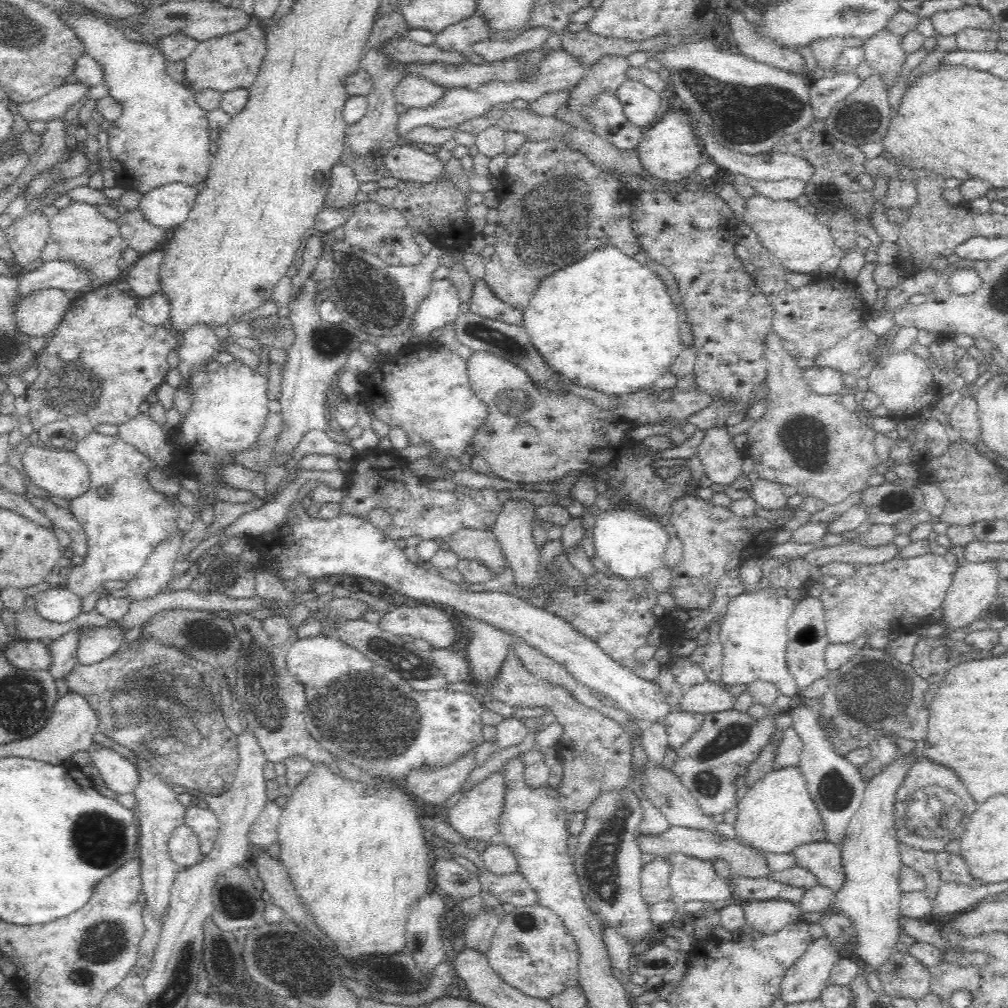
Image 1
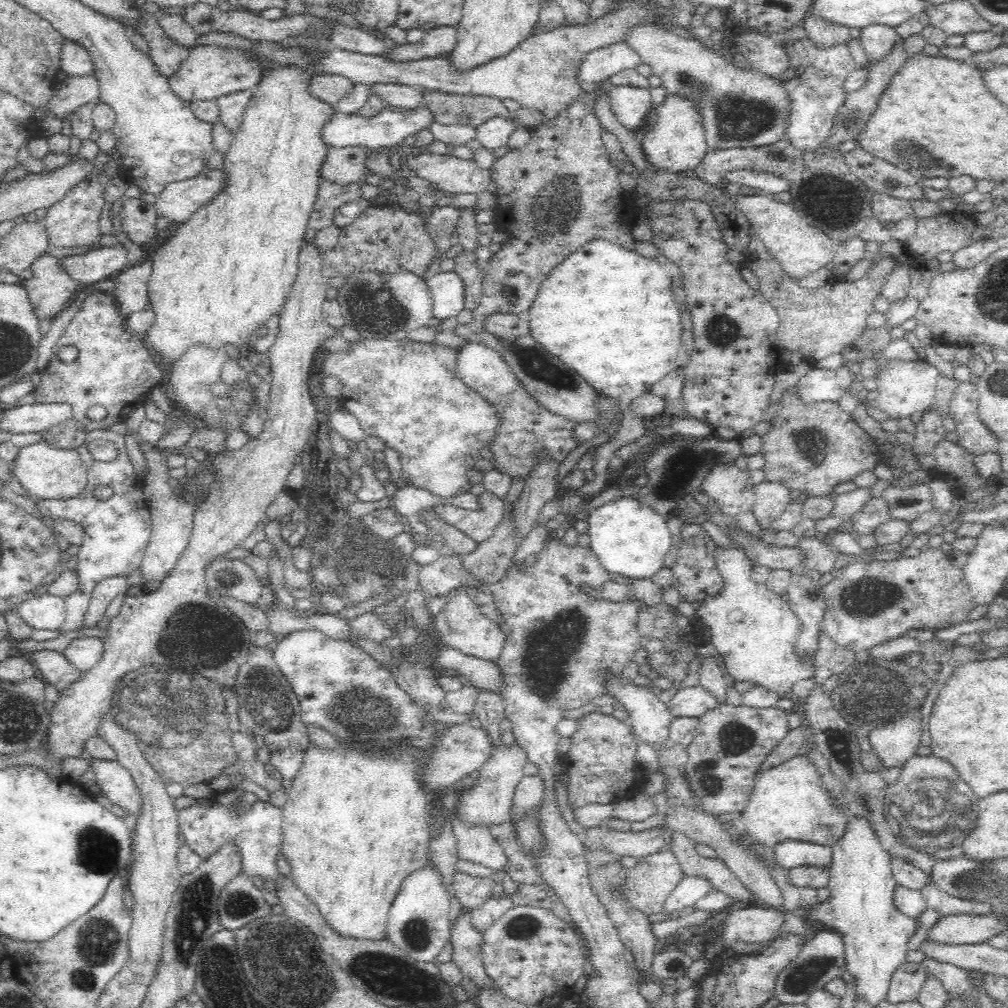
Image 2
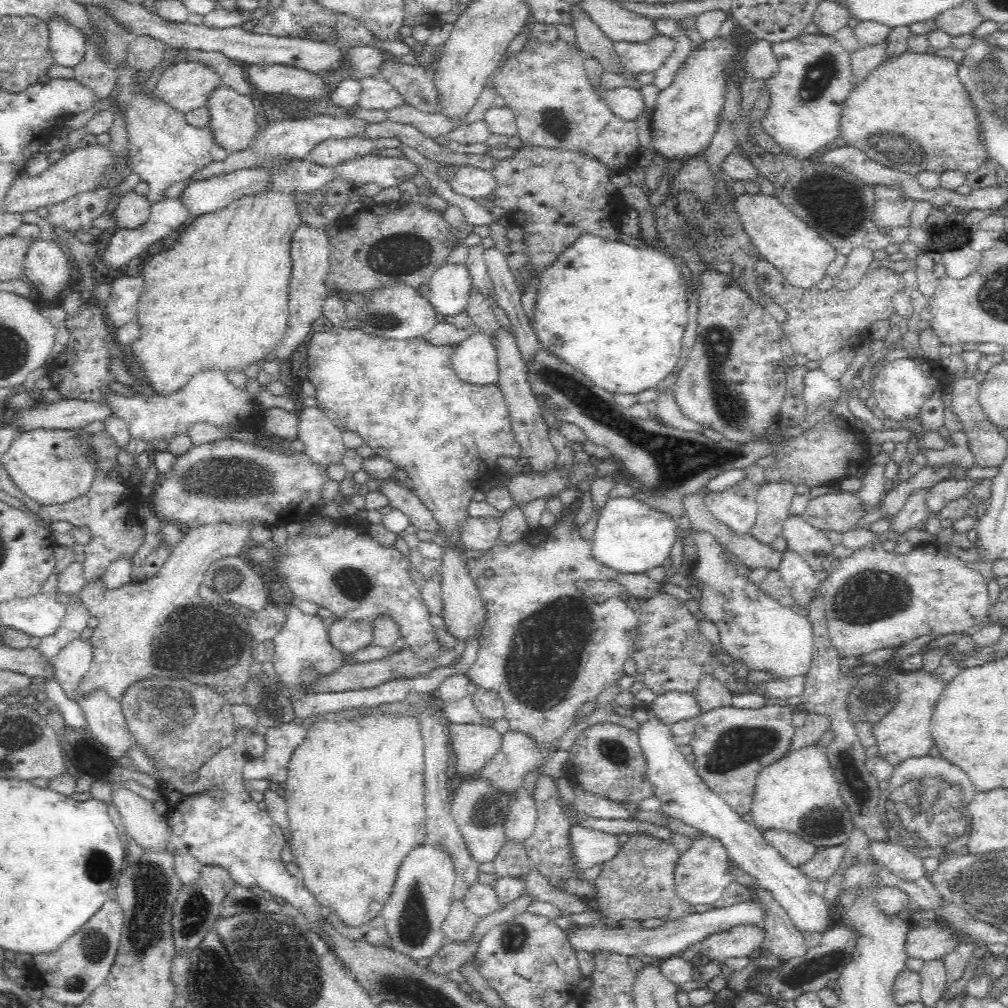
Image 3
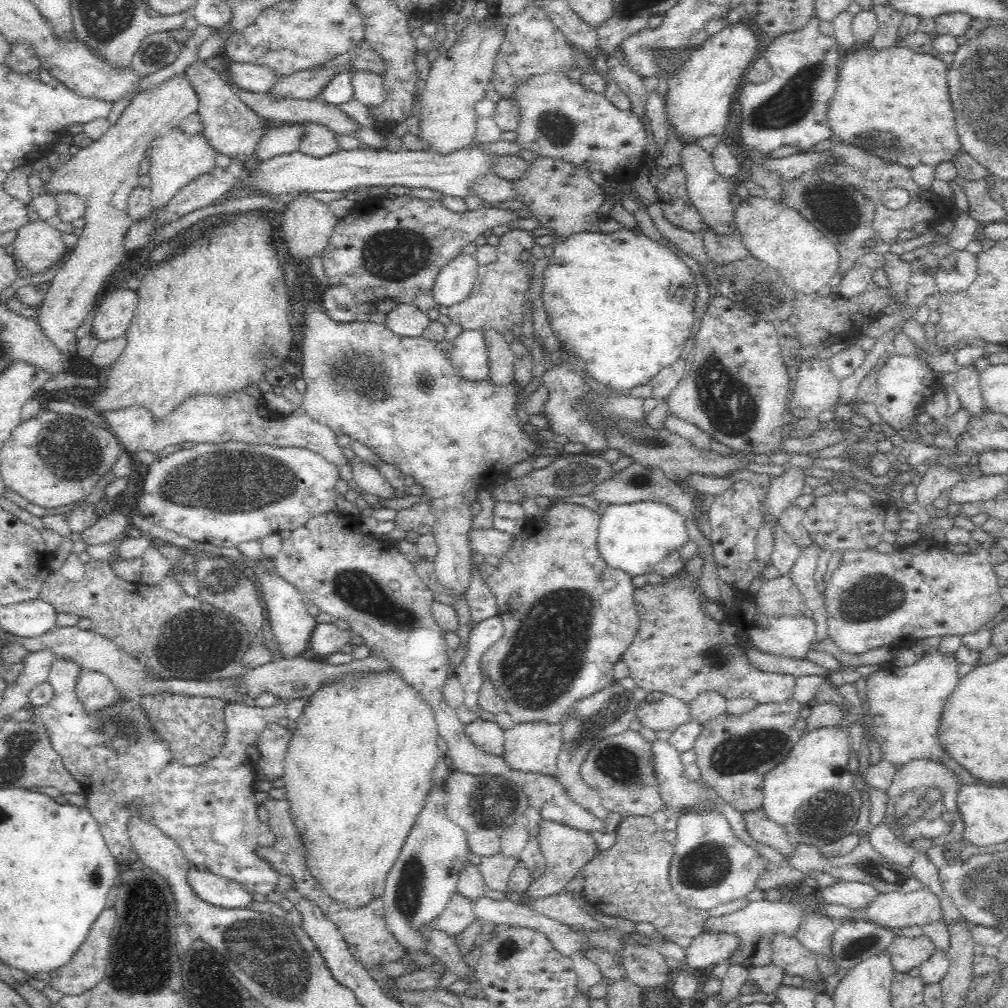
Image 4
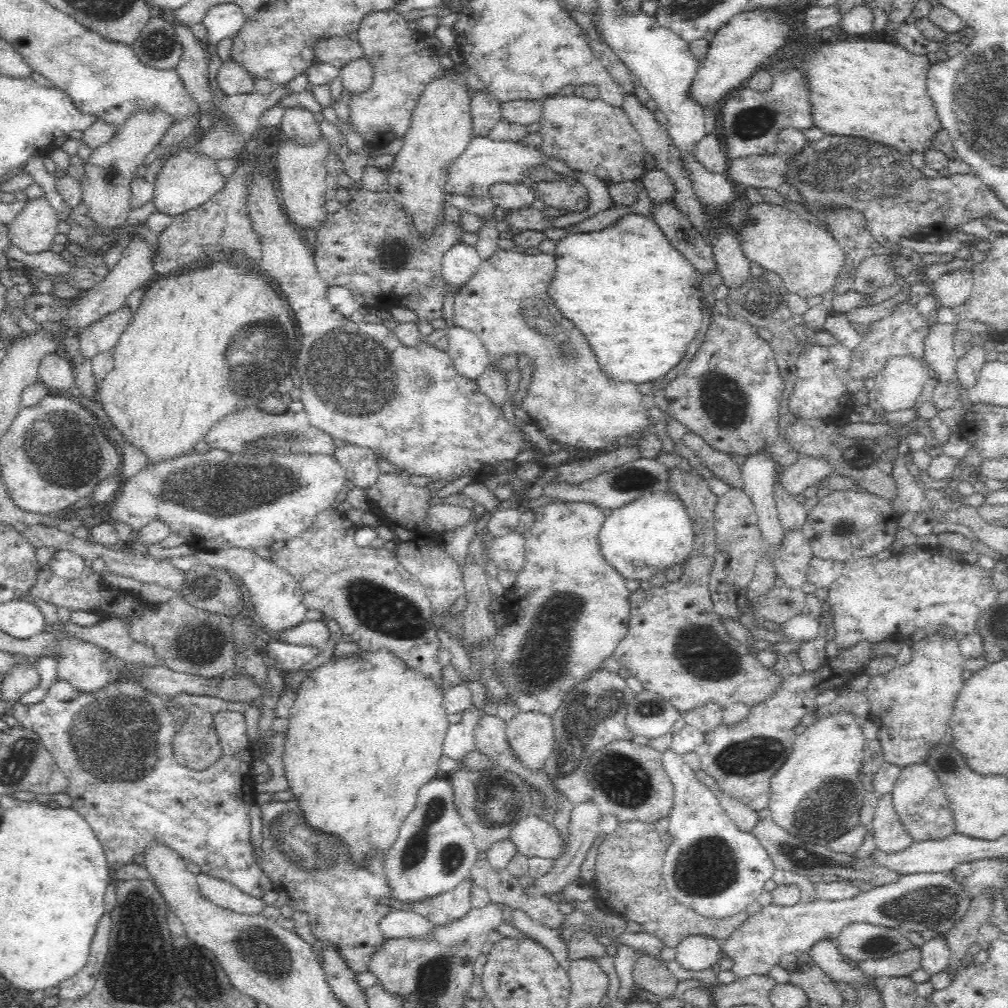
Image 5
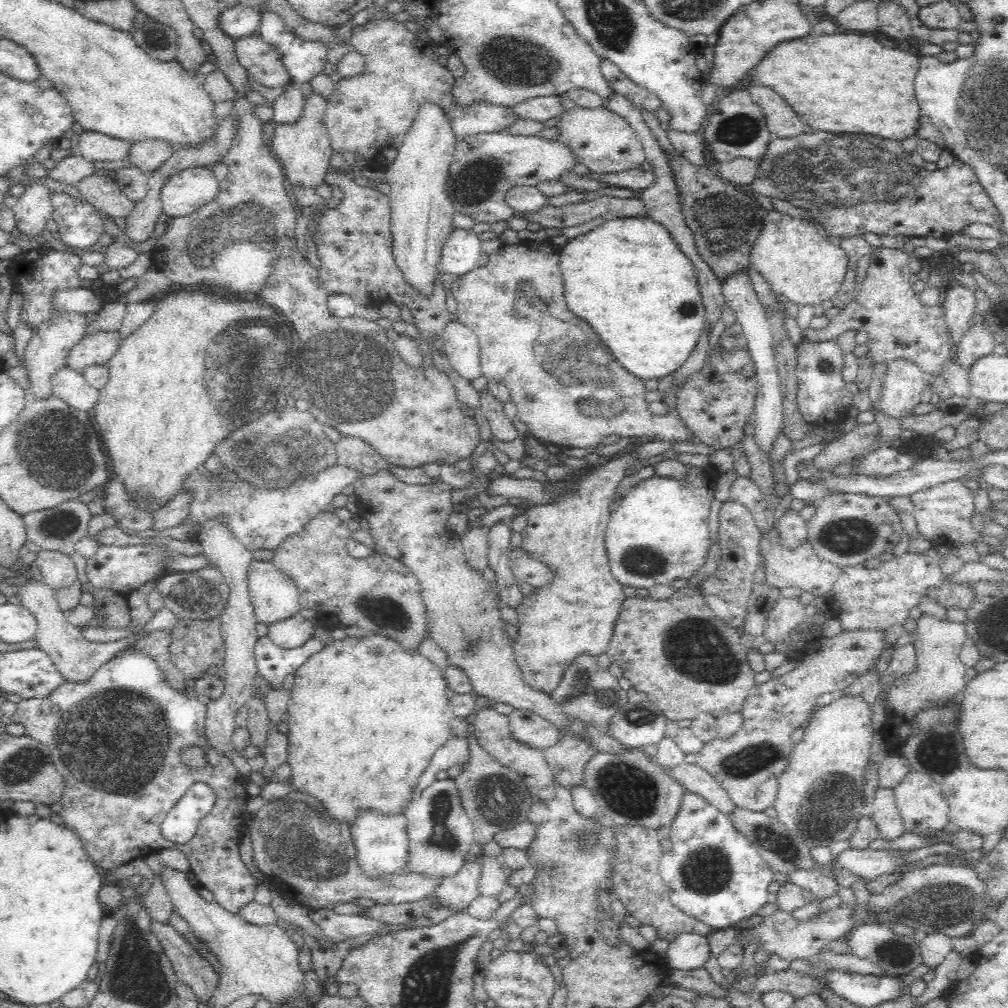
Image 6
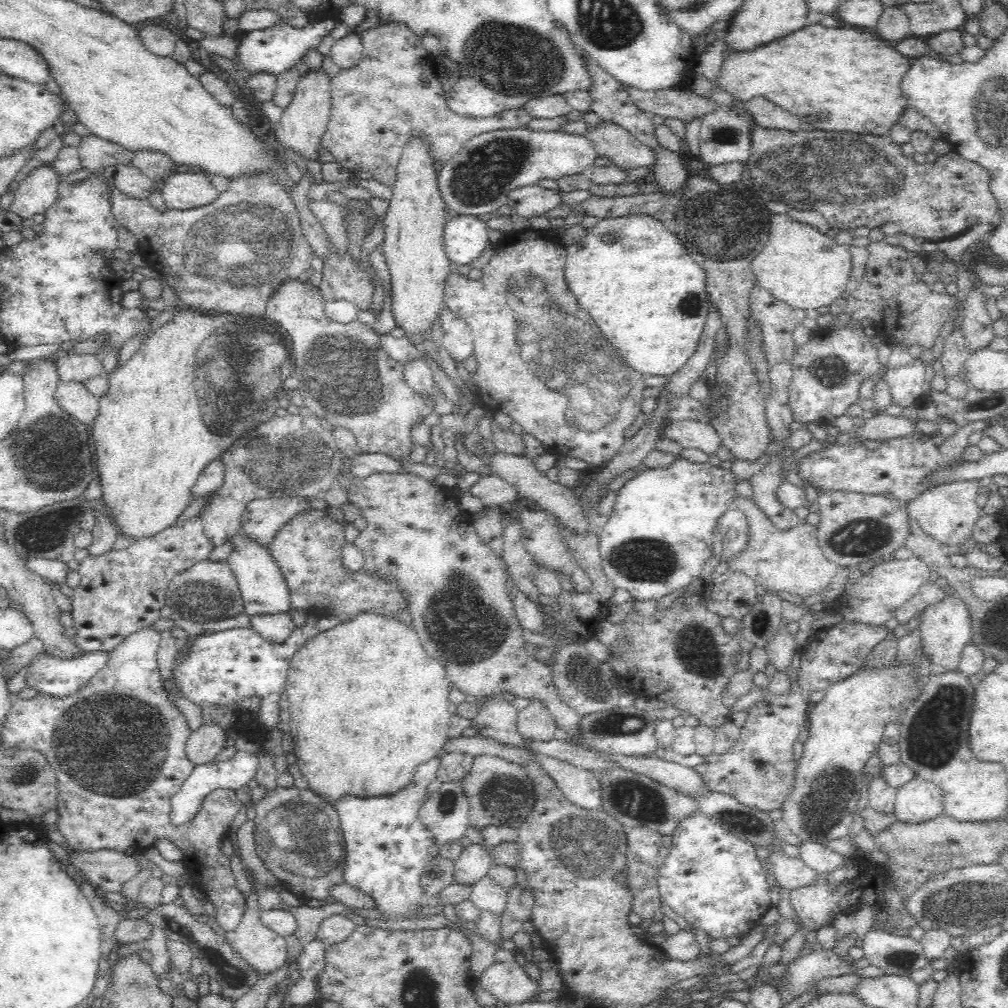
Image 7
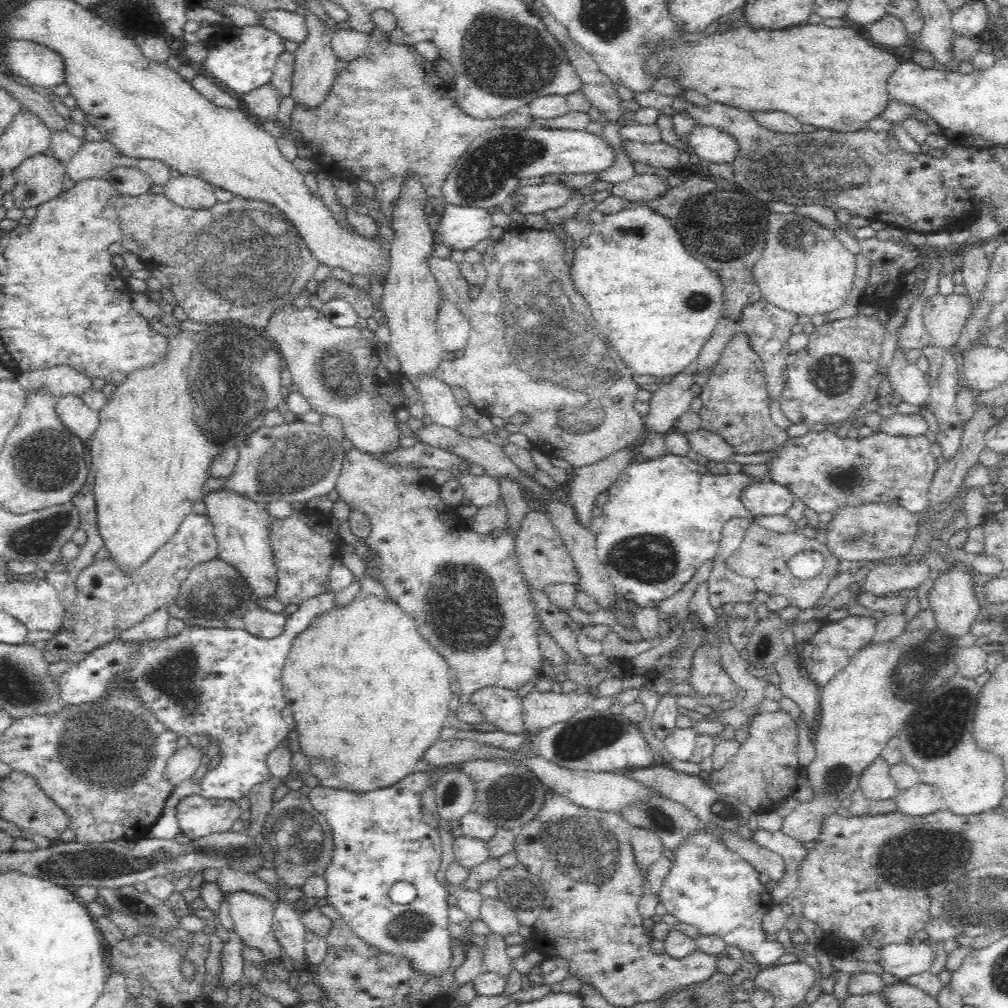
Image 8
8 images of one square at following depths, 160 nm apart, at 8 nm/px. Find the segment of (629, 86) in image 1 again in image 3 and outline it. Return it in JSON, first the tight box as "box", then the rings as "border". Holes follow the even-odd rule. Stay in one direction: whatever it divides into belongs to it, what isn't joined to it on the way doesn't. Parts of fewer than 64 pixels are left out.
{"box":[606,86,644,121],"border":[[[620,86],[607,90],[606,105],[614,116],[625,121],[635,121],[644,111],[644,96],[636,87]]]}

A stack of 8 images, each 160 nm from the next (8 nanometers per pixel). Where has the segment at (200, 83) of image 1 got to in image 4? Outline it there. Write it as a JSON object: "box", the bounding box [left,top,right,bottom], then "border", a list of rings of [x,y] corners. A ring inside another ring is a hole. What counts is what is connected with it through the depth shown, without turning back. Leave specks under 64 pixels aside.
{"box":[38,69,199,357],"border":[[[188,69],[170,75],[158,86],[138,93],[106,134],[89,146],[80,148],[68,162],[53,171],[48,182],[40,186],[39,194],[76,194],[86,202],[83,234],[68,251],[66,261],[50,281],[38,310],[39,322],[66,357],[76,352],[77,329],[105,291],[107,279],[127,261],[128,254],[122,246],[122,237],[133,223],[127,215],[127,198],[131,190],[138,187],[139,166],[149,142],[163,135],[170,127],[178,125],[189,114],[197,113],[199,105],[199,96],[188,77]]]}

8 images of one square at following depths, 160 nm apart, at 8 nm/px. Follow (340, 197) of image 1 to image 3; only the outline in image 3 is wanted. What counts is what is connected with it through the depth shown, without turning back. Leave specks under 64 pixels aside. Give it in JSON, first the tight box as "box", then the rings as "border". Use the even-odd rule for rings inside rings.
{"box":[303,137,402,168],"border":[[[394,137],[346,138],[346,140],[326,140],[312,148],[312,152],[303,156],[305,161],[317,164],[322,168],[340,168],[346,162],[360,160],[371,156],[380,148],[398,148],[402,143]]]}

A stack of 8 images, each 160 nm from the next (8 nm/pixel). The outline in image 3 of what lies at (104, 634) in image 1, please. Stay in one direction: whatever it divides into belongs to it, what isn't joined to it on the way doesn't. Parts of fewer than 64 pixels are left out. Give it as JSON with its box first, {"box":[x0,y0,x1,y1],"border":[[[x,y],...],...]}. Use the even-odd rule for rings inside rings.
{"box":[55,638,93,698],"border":[[[86,638],[71,640],[55,656],[56,682],[72,698],[81,678],[88,672],[93,660],[92,641]]]}

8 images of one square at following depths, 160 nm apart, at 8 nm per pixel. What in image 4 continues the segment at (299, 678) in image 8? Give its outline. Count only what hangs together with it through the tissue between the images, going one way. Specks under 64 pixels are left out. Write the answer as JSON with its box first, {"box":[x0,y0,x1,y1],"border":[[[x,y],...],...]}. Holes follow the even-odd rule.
{"box":[283,673,439,911],"border":[[[400,673],[392,674],[372,674],[372,676],[362,676],[362,678],[342,678],[336,682],[326,684],[324,688],[318,689],[314,696],[310,697],[312,702],[304,710],[304,714],[296,719],[296,728],[291,734],[291,739],[287,744],[285,759],[283,762],[284,787],[286,788],[286,800],[289,803],[290,817],[294,823],[294,831],[298,834],[298,839],[304,847],[304,861],[306,867],[312,875],[313,881],[337,904],[348,908],[348,911],[361,910],[374,902],[376,898],[381,898],[386,890],[386,878],[388,872],[395,866],[400,852],[407,842],[408,834],[419,822],[420,812],[427,806],[427,797],[432,790],[432,769],[439,757],[439,750],[436,744],[438,738],[437,722],[432,709],[424,704],[422,697],[404,681]]]}

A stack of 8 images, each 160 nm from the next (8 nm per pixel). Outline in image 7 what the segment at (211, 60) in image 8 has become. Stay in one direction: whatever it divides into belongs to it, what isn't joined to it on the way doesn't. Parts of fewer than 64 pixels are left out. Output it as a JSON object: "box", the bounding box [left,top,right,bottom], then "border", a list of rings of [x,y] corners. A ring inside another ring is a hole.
{"box":[234,17,338,76],"border":[[[317,17],[313,24],[308,24],[304,28],[296,28],[284,21],[276,21],[271,27],[245,34],[237,42],[237,61],[234,66],[245,76],[254,71],[266,71],[277,75],[284,71],[288,72],[292,68],[298,68],[298,64],[306,58],[310,50],[317,51],[322,40],[330,36],[330,32],[336,26],[338,26],[336,17]]]}

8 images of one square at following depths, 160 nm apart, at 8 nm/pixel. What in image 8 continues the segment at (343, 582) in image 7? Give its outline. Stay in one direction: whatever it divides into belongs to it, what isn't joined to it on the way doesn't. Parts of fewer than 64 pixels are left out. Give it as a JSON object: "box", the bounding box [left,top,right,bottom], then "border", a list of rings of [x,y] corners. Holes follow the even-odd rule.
{"box":[268,510,344,605],"border":[[[293,510],[286,518],[272,518],[268,529],[279,579],[274,594],[278,602],[301,605],[310,598],[333,592],[330,570],[336,557],[340,556],[344,542],[332,524],[328,524],[328,518],[324,518],[322,511]]]}

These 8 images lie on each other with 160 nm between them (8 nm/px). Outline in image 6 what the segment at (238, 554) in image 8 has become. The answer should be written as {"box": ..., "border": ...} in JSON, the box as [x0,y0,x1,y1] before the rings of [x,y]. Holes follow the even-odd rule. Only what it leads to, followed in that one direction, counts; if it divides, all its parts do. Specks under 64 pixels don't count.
{"box":[248,559,300,624],"border":[[[253,559],[248,566],[250,600],[258,622],[274,624],[300,612],[300,590],[272,561]]]}

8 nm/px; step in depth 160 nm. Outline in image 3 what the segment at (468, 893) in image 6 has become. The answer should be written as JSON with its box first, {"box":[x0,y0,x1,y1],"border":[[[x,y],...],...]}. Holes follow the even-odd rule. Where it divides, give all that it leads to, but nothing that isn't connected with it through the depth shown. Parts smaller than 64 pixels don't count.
{"box":[443,900,480,944],"border":[[[453,900],[450,915],[443,923],[443,932],[449,942],[466,944],[472,940],[480,918],[469,912],[461,900]]]}

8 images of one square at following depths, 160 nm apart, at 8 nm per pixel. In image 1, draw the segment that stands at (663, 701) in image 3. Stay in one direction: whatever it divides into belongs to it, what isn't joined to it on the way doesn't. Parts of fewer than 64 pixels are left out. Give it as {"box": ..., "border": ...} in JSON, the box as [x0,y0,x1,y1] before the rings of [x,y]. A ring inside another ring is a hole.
{"box":[677,680,737,714],"border":[[[708,680],[704,684],[695,684],[684,690],[677,708],[688,712],[706,714],[731,710],[737,696],[722,688],[722,684]]]}

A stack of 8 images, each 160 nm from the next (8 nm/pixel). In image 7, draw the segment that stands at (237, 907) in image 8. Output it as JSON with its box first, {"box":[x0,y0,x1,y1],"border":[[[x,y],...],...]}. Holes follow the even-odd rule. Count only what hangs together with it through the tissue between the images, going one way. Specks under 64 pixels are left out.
{"box":[224,891,290,979],"border":[[[256,891],[248,896],[248,912],[242,918],[241,924],[234,930],[224,930],[225,944],[229,946],[255,972],[258,979],[268,978],[276,970],[286,966],[290,950],[287,948],[285,937],[269,930],[258,921],[260,907],[256,901]]]}

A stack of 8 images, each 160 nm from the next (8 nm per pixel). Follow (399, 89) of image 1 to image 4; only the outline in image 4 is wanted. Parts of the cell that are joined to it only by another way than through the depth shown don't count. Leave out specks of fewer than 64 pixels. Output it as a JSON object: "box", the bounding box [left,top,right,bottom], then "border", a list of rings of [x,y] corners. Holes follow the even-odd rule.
{"box":[352,70,387,108],"border":[[[358,70],[352,74],[355,99],[367,108],[377,108],[387,100],[384,79],[379,74]]]}

